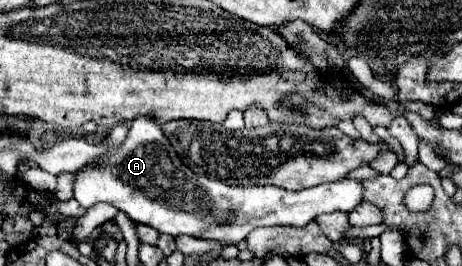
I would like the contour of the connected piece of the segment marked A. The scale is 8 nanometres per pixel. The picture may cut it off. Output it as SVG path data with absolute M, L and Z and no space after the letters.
M138 116L132 120L128 138L122 148L112 150L104 164L86 168L76 174L74 198L80 206L90 208L96 202L110 202L126 212L134 222L156 228L162 234L188 234L204 240L236 244L258 226L294 226L304 228L324 212L350 212L364 200L360 180L338 180L300 192L288 192L276 186L230 186L220 180L194 174L176 156L160 120Z

